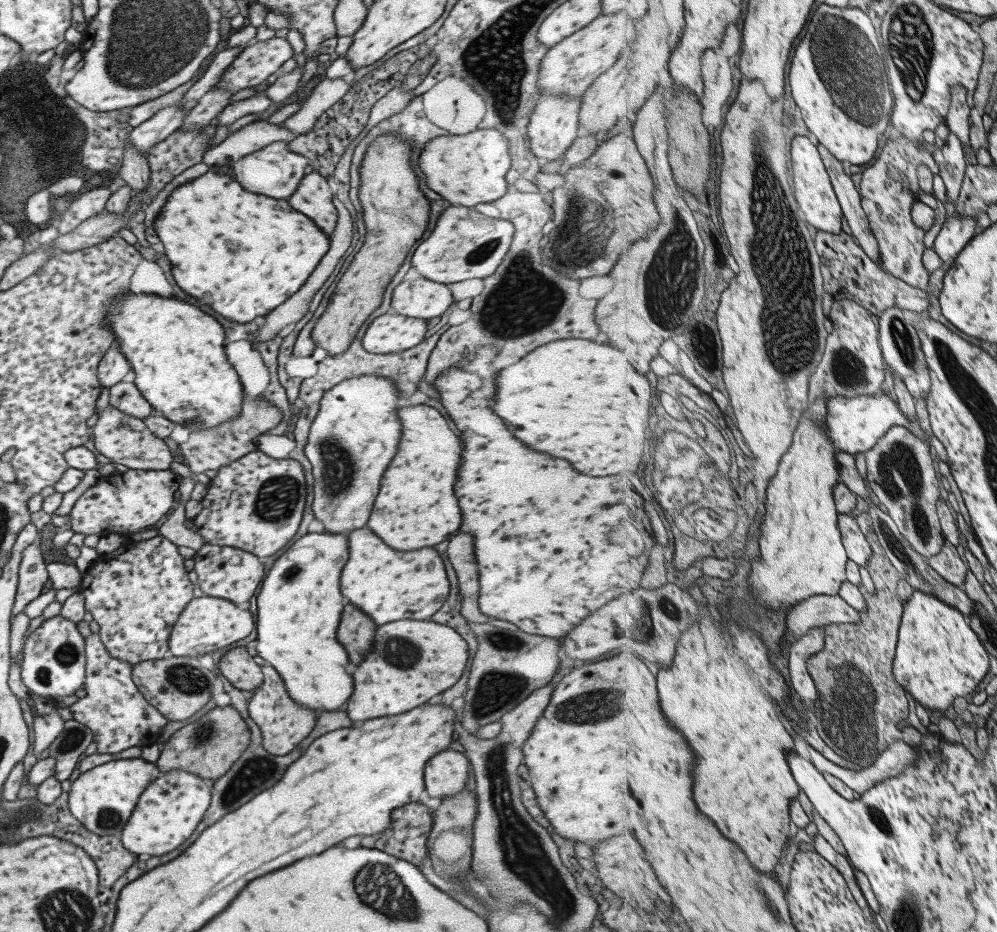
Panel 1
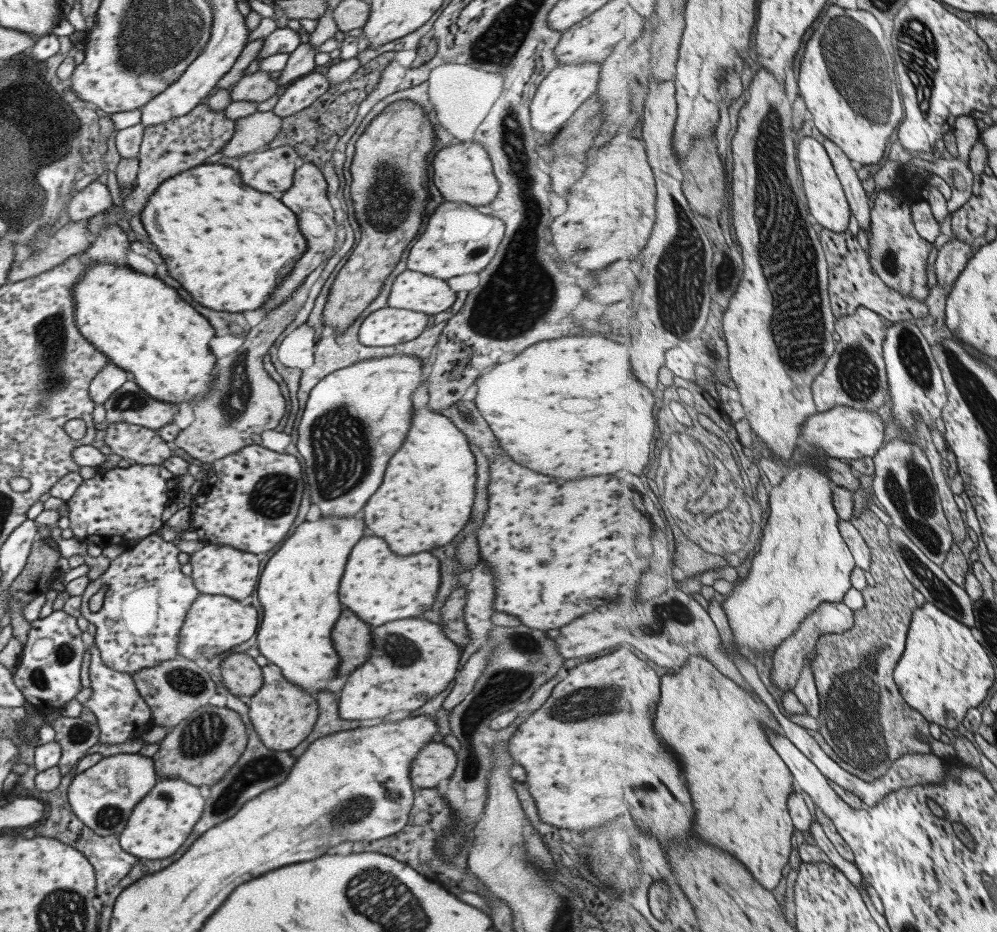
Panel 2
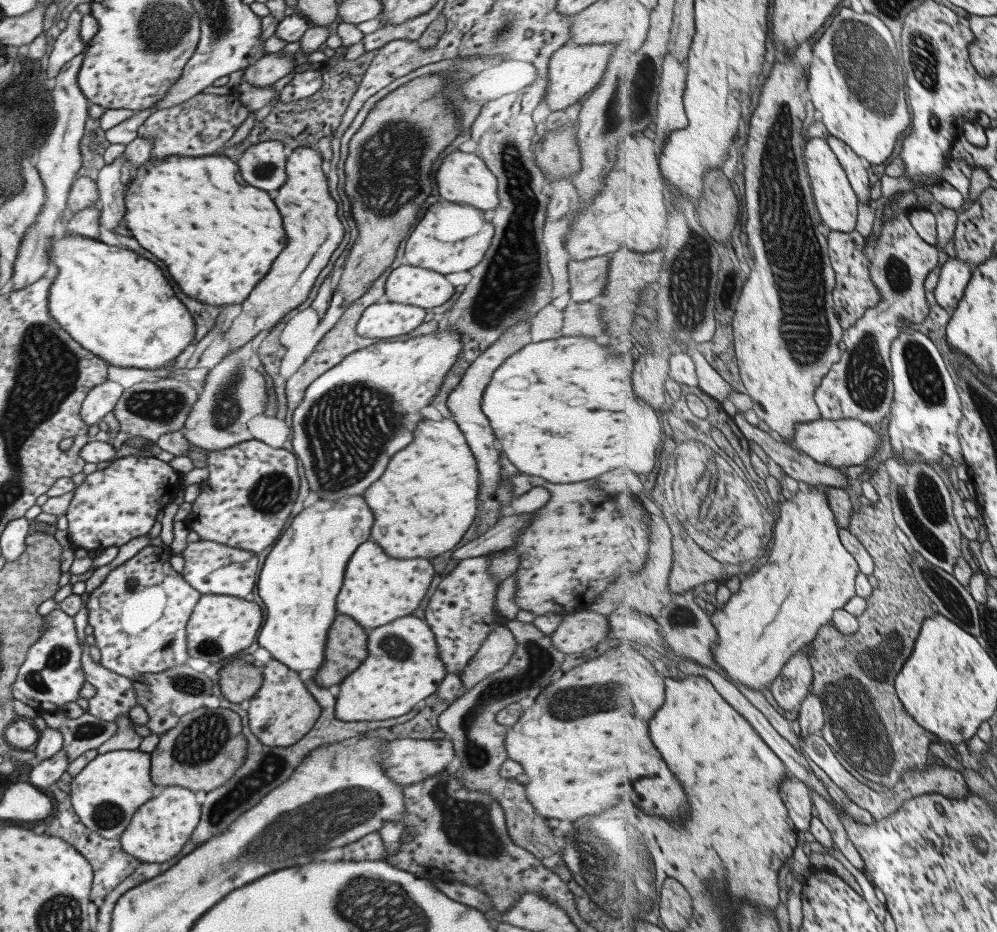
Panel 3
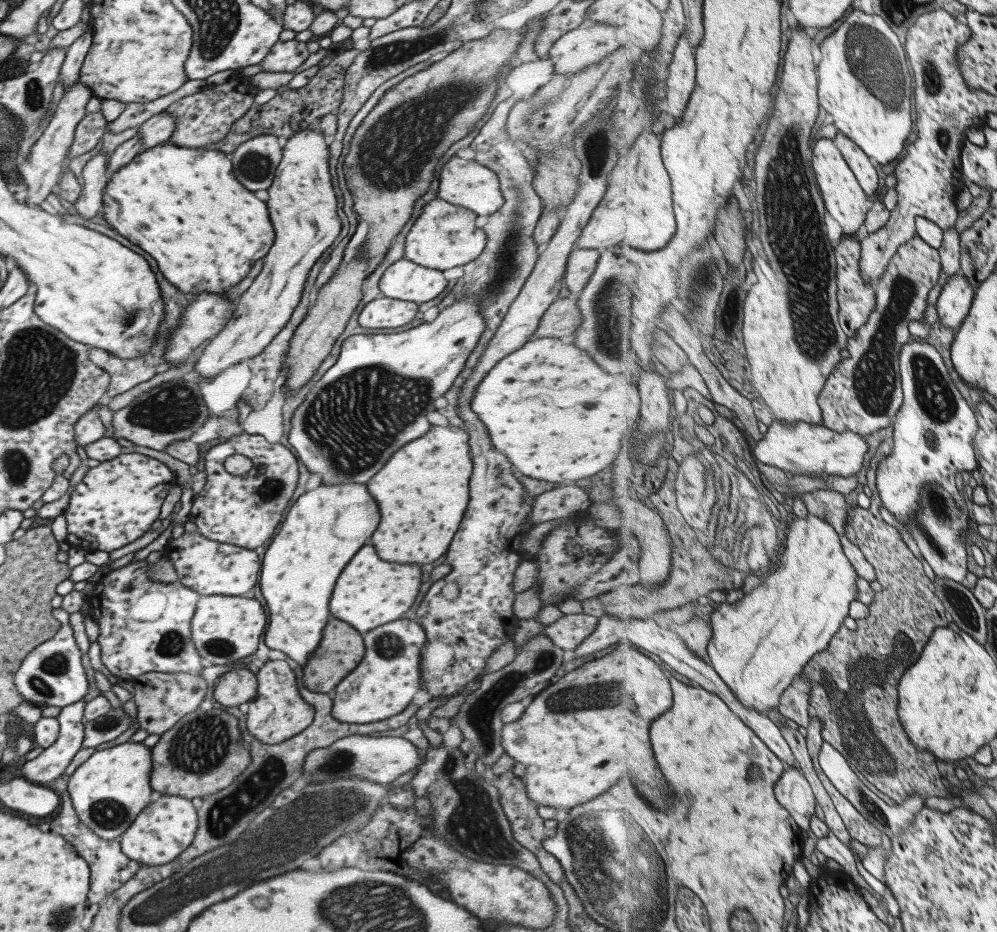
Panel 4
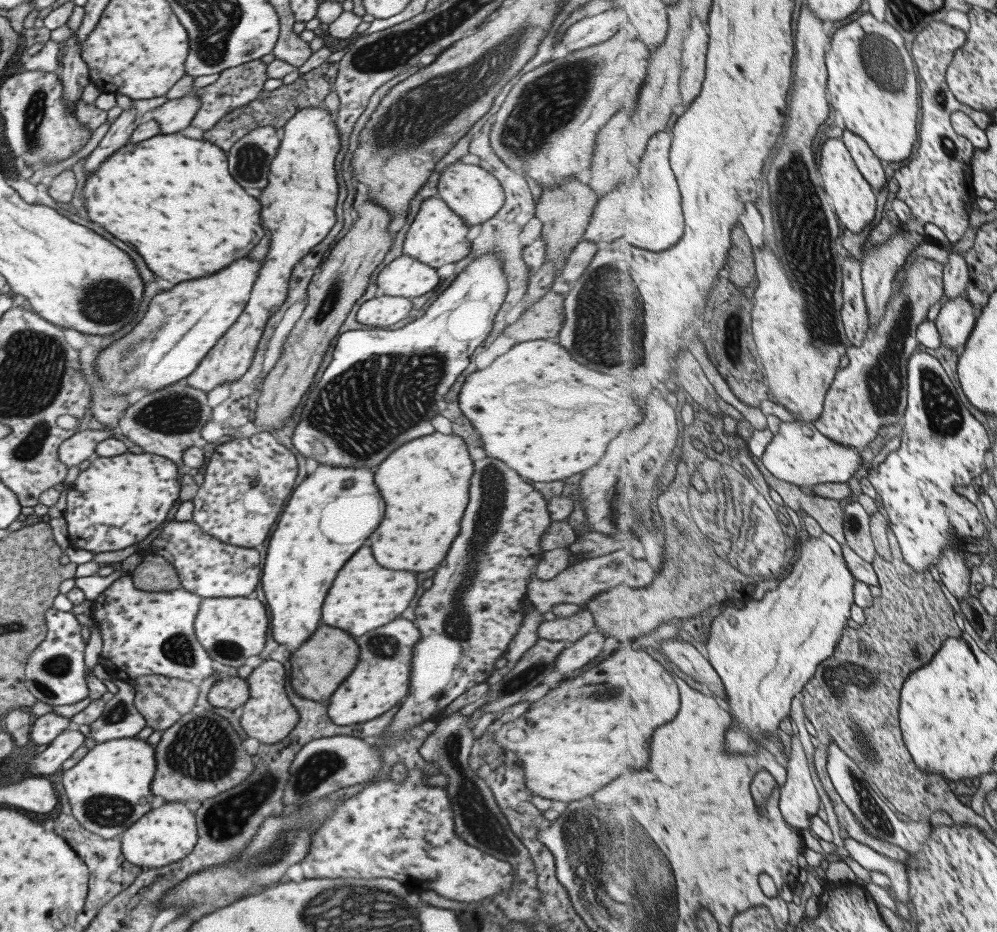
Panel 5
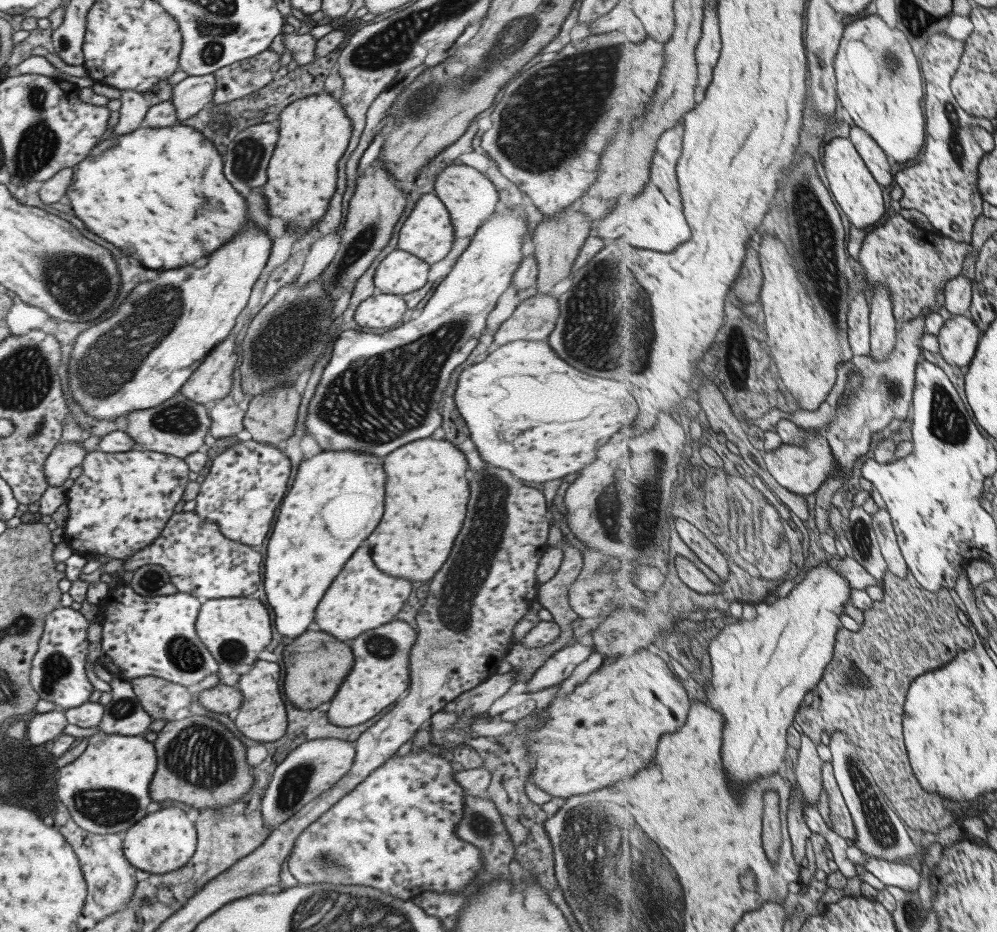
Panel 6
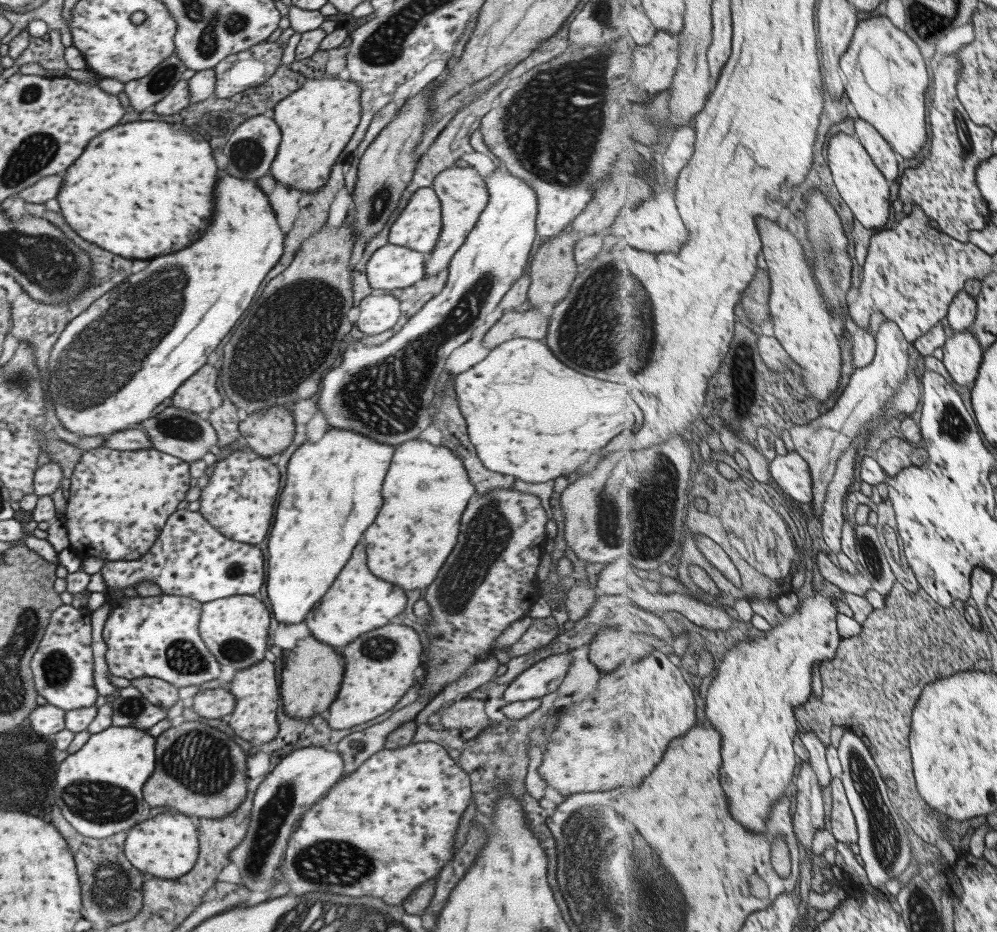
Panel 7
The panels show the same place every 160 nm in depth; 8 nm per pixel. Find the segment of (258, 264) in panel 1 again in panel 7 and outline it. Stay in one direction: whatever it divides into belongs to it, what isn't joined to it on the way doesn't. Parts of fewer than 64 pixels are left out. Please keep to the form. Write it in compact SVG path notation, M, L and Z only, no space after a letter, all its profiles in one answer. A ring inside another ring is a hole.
M137 120L136 122L111 126L108 130L103 130L101 134L93 137L82 150L83 154L73 160L69 170L65 170L65 174L62 176L63 182L61 182L59 192L56 194L61 216L69 224L69 228L79 234L83 240L87 240L87 242L91 242L91 244L95 244L95 246L99 246L111 254L123 256L123 258L133 256L139 260L147 260L147 258L155 258L159 254L169 254L169 252L175 252L179 248L185 248L187 244L195 242L203 234L203 230L207 228L209 218L211 218L211 188L215 184L215 178L217 178L217 168L215 168L215 162L213 162L209 148L208 142L199 133L183 126L182 123L167 124L167 122L155 120Z

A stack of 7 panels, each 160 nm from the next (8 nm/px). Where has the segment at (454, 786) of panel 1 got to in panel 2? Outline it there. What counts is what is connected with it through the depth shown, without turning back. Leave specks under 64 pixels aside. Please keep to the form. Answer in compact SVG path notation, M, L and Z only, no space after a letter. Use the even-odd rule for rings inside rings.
M440 740L421 747L412 764L409 778L414 788L426 789L437 786L439 780L449 778L456 765L456 754Z

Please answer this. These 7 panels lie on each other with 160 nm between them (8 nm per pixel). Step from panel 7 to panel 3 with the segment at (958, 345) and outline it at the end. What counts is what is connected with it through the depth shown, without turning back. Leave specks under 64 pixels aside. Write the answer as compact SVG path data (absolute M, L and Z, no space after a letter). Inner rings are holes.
M957 256L949 257L942 265L934 295L945 310L953 312L959 306L964 299L965 289L970 285L972 273L971 264Z

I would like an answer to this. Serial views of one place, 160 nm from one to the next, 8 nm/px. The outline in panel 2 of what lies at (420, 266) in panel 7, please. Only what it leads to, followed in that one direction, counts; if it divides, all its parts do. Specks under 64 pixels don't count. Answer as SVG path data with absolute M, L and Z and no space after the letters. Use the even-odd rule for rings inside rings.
M405 268L393 280L386 306L434 315L449 308L455 294L446 281Z

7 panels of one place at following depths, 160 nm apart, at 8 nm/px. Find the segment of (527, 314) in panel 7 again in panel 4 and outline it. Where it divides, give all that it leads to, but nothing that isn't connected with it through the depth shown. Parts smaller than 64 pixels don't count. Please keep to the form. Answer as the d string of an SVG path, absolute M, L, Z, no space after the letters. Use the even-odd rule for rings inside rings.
M576 295L558 297L553 300L541 315L533 336L537 338L571 336L575 332L575 328L581 324L582 317L576 300Z

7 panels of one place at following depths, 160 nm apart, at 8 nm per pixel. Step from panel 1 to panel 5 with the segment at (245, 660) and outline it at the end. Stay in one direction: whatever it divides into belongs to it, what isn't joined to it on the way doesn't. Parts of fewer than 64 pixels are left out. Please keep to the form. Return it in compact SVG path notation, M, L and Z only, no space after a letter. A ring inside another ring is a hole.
M234 673L217 679L206 694L206 701L215 708L235 710L249 698L245 679Z

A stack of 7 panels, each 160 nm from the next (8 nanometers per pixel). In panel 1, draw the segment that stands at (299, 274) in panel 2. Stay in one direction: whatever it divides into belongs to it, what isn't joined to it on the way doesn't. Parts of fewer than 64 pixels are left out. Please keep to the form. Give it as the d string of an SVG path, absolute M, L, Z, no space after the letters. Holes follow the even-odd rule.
M312 170L309 174L305 174L305 176L301 178L293 194L288 196L286 200L289 206L293 206L293 210L305 214L315 226L321 226L321 232L331 234L336 223L336 208L333 206L332 194L327 184L328 180L326 177Z

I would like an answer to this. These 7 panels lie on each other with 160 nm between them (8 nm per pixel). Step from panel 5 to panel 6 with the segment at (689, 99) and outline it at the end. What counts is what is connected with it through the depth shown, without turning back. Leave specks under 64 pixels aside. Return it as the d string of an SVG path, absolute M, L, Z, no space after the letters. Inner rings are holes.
M718 4L706 5L703 36L697 45L696 57L699 65L699 82L695 88L698 104L706 97L707 89L714 79L714 70L723 50Z

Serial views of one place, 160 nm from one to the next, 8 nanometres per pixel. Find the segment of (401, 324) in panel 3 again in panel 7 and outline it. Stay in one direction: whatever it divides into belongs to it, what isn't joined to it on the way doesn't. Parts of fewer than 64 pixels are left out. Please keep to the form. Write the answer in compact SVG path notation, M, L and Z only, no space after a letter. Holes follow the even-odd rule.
M390 294L369 295L359 301L355 322L362 334L380 334L389 330L399 318L398 300Z

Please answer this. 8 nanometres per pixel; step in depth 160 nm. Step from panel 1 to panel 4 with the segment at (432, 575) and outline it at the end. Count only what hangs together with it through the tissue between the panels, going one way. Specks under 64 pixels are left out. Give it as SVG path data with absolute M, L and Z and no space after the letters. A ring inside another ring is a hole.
M361 546L335 582L329 600L329 614L351 624L357 632L367 632L375 626L397 620L405 610L411 608L421 582L419 578L419 568L415 564L383 562L377 558L373 546Z

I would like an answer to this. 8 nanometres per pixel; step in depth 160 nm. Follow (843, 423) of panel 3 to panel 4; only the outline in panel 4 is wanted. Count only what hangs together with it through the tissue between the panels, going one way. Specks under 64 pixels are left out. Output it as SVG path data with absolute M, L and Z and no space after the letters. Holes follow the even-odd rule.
M775 418L754 449L757 458L765 465L775 466L793 475L825 478L828 475L848 477L859 474L865 466L869 444L862 434L857 434L853 430L837 432L822 424L816 425L805 421L786 423Z

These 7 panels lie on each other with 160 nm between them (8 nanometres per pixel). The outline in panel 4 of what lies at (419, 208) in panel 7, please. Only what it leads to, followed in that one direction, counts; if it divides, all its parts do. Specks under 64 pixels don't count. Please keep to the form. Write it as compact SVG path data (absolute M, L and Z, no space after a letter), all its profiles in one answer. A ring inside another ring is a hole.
M431 200L423 206L421 216L413 222L404 238L403 258L433 270L447 270L471 262L483 249L486 236L475 228L476 214L445 202Z

